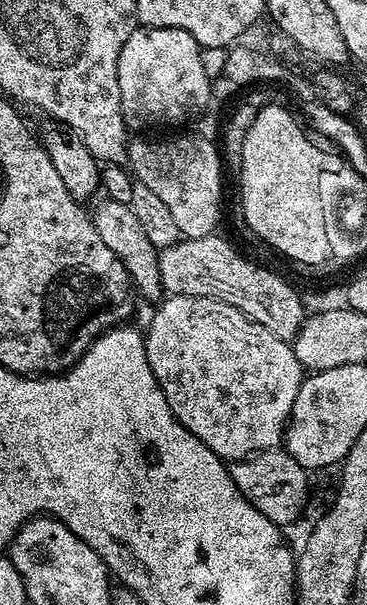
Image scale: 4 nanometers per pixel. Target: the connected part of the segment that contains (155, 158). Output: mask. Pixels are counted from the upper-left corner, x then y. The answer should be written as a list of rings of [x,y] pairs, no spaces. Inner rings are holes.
[[[176,134],[173,138],[136,138],[133,137],[128,144],[128,160],[127,165],[132,166],[131,173],[134,175],[136,173],[135,181],[139,185],[150,188],[150,192],[154,192],[154,196],[158,196],[158,200],[162,200],[162,204],[166,209],[168,209],[169,216],[176,221],[176,226],[179,228],[181,235],[185,239],[189,238],[204,238],[208,234],[216,234],[218,228],[216,225],[220,222],[220,201],[224,198],[224,174],[220,171],[220,166],[222,167],[222,154],[218,149],[217,143],[216,146],[208,138],[203,138],[200,134]]]

